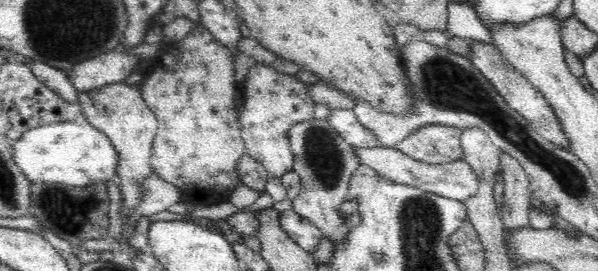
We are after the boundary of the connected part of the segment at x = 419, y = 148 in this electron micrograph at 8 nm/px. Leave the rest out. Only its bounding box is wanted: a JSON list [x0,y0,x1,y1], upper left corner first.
[395,125,463,163]

